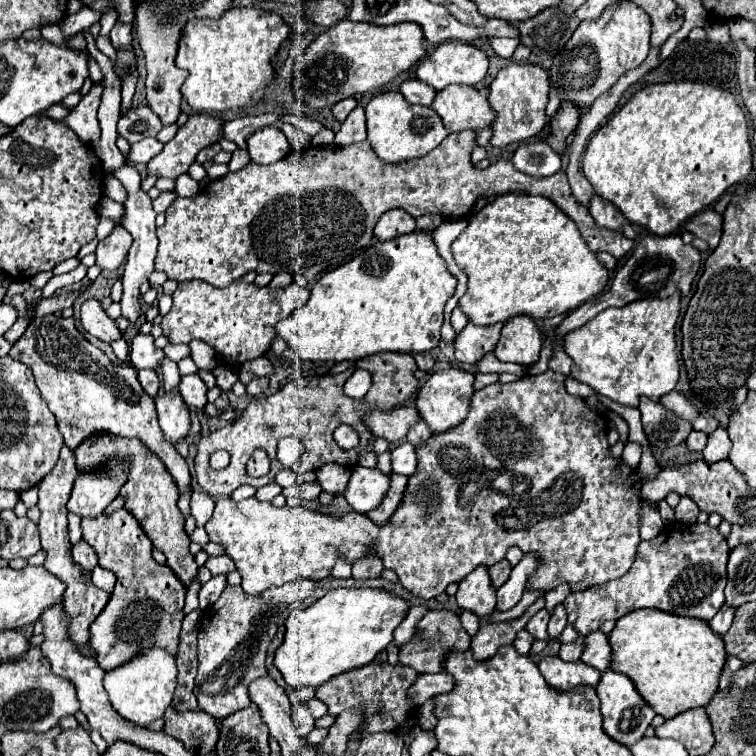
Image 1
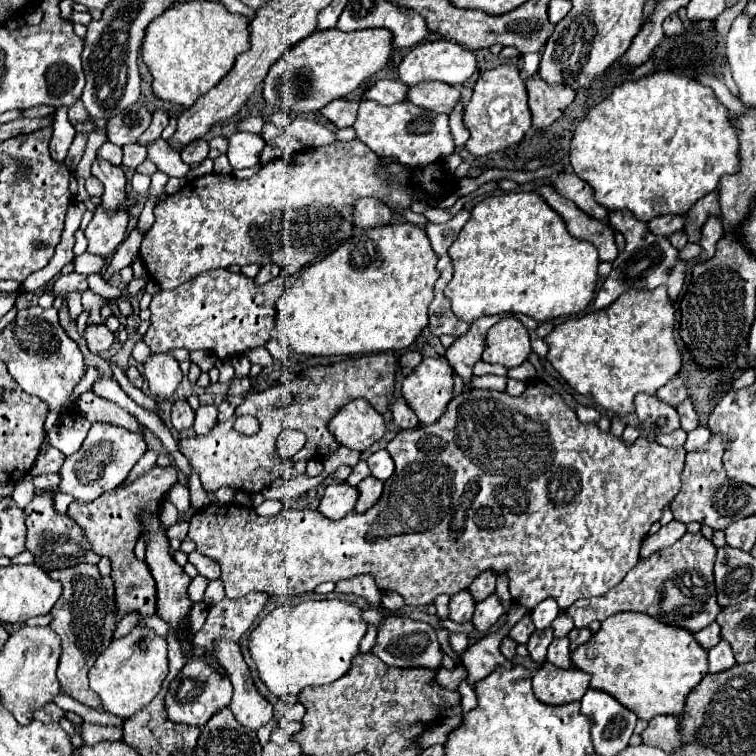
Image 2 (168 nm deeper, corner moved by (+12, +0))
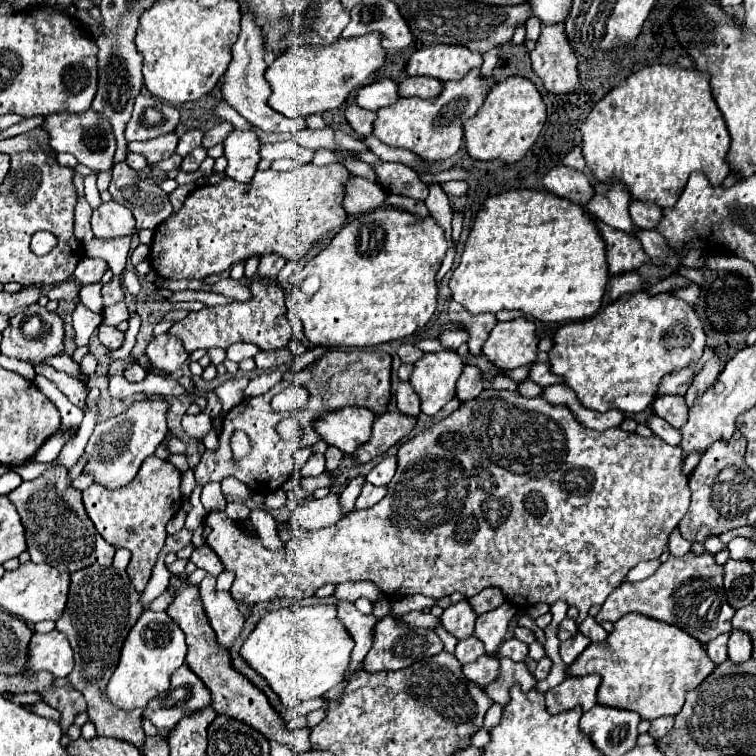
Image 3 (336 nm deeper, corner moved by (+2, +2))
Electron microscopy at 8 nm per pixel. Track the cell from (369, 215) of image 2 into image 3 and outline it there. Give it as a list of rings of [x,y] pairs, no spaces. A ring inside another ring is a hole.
[[[352,176],[346,184],[344,210],[352,216],[374,212],[386,204],[386,190],[380,184],[364,180],[360,176]]]

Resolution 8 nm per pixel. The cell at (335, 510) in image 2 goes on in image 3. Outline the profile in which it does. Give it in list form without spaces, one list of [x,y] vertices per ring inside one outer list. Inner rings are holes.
[[[330,492],[328,496],[320,500],[310,500],[302,504],[298,510],[294,510],[290,516],[290,522],[292,526],[302,528],[302,530],[316,530],[316,528],[332,526],[340,518],[344,518],[340,496]]]

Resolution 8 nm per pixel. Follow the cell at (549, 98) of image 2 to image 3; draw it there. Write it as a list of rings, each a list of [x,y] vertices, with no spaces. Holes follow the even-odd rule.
[[[564,24],[544,26],[530,58],[534,72],[542,78],[544,88],[550,94],[568,94],[580,86],[576,70],[578,60],[566,40]]]

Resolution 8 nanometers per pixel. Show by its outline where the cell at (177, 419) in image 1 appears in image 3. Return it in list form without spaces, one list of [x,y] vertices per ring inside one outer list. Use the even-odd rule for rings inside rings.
[[[162,334],[154,338],[146,348],[146,356],[150,364],[166,372],[166,376],[178,374],[182,364],[188,360],[188,352],[184,350],[182,342],[170,334]]]

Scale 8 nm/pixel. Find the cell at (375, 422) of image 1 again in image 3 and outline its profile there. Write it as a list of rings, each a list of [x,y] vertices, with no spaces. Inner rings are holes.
[[[346,406],[314,422],[314,428],[328,446],[340,448],[344,454],[354,454],[354,450],[368,442],[372,434],[376,414],[364,406]]]

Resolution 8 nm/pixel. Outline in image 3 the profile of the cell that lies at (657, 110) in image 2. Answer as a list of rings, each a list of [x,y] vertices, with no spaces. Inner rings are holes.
[[[664,64],[646,66],[612,88],[592,108],[580,132],[582,154],[594,178],[604,184],[614,184],[614,180],[620,180],[626,190],[630,190],[634,200],[650,202],[660,208],[672,208],[678,202],[690,172],[702,172],[712,186],[720,186],[730,174],[730,166],[726,162],[726,154],[730,150],[730,132],[716,100],[712,98],[708,72]]]

